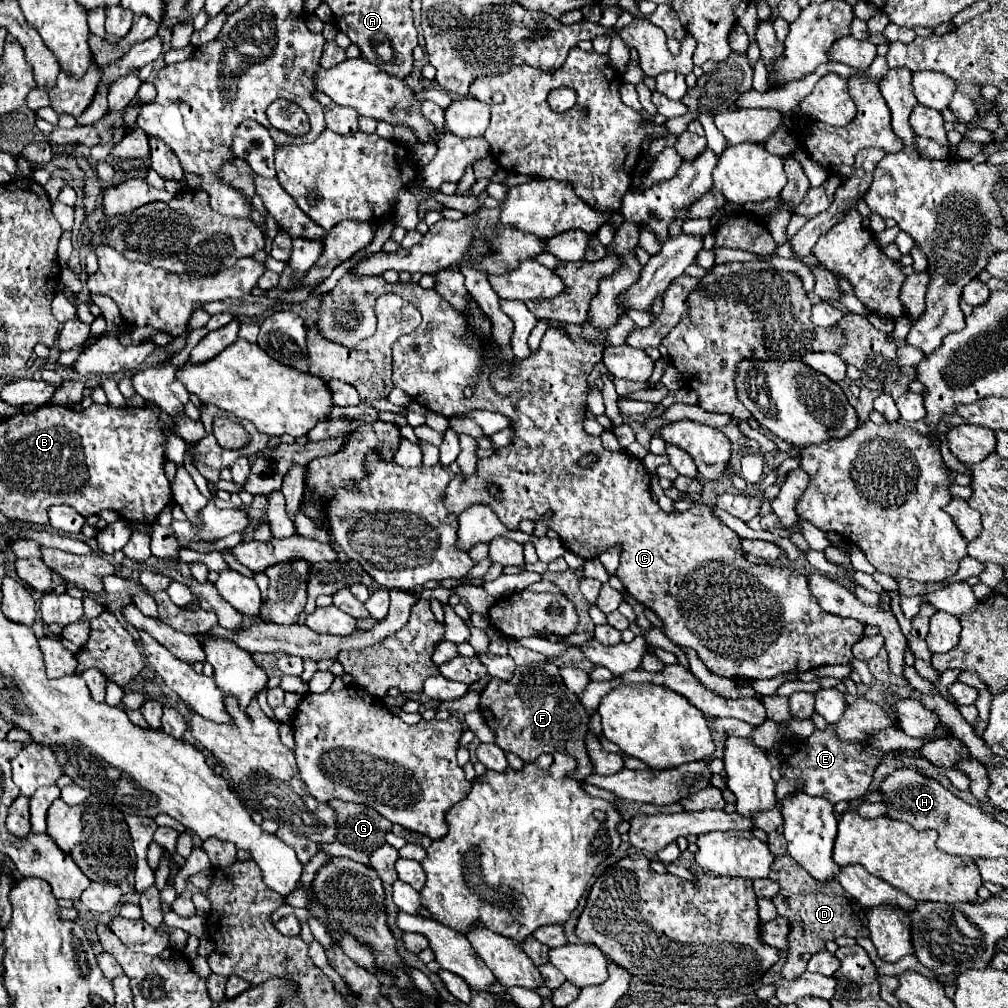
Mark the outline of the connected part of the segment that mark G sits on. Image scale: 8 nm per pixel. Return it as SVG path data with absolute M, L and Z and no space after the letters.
M331 800L329 806L337 816L337 840L341 844L361 852L373 852L385 844L385 834L391 830L391 822L375 808L341 800Z

